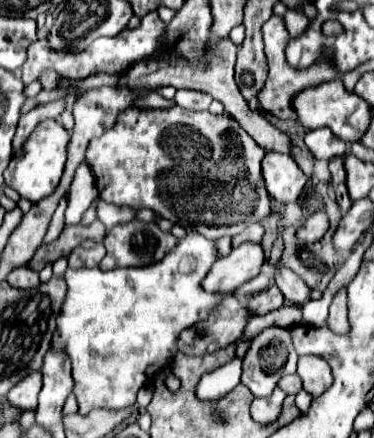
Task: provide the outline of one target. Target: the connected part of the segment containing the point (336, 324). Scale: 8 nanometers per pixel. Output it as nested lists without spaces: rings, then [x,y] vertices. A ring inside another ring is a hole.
[[[345,289],[339,291],[339,295],[333,299],[329,307],[329,317],[327,317],[327,327],[333,333],[347,333],[349,331],[349,319],[347,319],[347,295]]]

